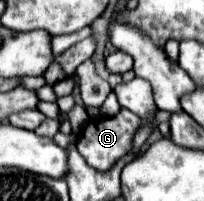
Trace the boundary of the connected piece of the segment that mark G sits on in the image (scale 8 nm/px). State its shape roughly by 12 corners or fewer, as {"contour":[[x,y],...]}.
{"contour":[[128,108],[92,118],[78,152],[108,172],[132,150],[142,120]]}

